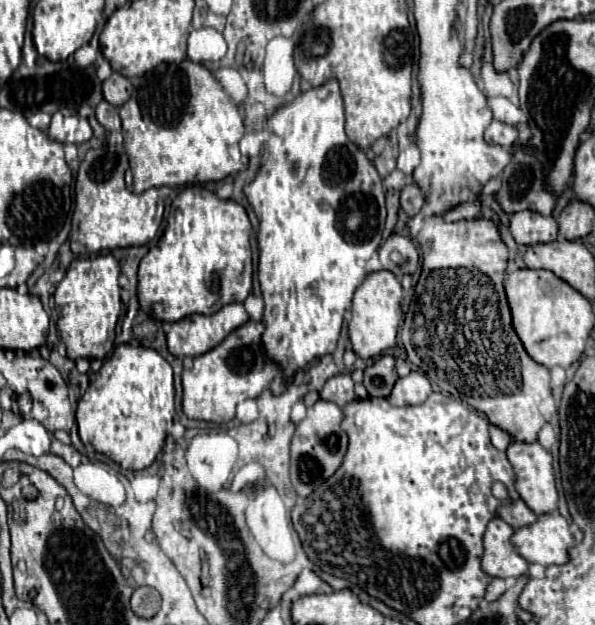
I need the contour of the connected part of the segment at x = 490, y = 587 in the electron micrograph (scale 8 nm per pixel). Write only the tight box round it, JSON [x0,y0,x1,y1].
[485,578,505,602]

